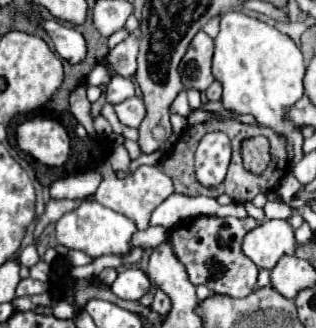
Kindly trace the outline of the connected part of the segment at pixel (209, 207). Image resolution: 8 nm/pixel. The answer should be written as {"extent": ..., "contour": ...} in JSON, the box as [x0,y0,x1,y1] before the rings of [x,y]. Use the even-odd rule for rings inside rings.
{"extent":[151,194,247,228],"contour":[[[171,194],[167,200],[163,200],[151,214],[151,224],[159,224],[165,228],[173,228],[183,220],[197,218],[197,216],[235,216],[235,218],[247,218],[247,210],[239,202],[231,202],[227,206],[219,206],[215,198],[197,196],[189,198],[183,194]]]}

